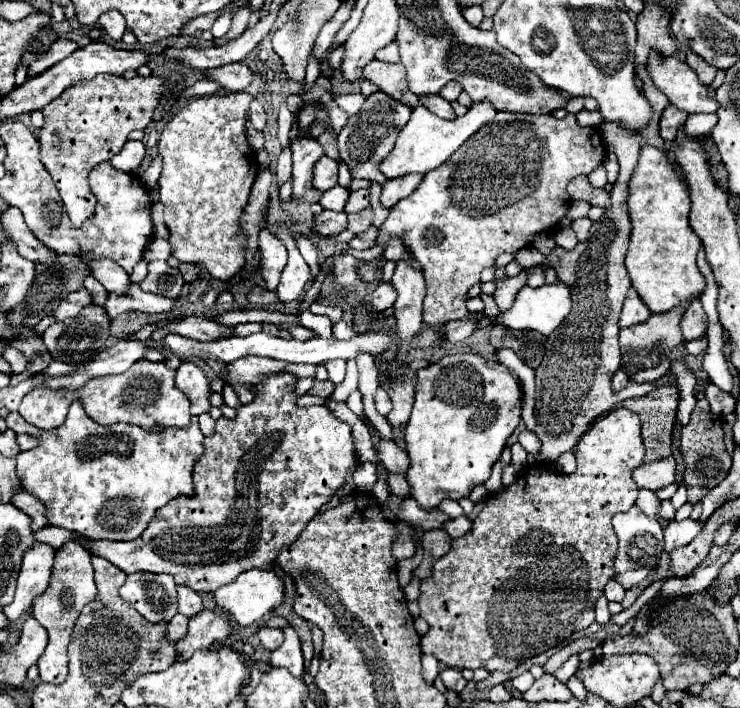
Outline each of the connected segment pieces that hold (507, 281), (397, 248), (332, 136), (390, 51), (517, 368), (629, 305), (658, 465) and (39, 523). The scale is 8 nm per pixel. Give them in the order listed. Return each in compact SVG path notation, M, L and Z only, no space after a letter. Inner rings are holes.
M526 270L522 274L518 274L516 278L502 278L496 282L496 294L494 294L494 300L498 304L498 308L502 312L506 312L510 306L512 306L512 300L516 296L516 292L526 284Z
M391 238L384 256L386 260L406 260L411 266L418 270L422 270L420 263L410 256L410 253L404 248L403 244L397 238Z
M332 129L325 131L324 134L317 138L317 140L320 142L320 144L322 144L322 146L324 146L325 155L335 161L340 159L340 155L337 149L337 135Z
M392 42L392 44L388 44L386 48L378 50L378 52L376 52L376 60L384 60L384 62L400 62L398 46Z
M498 350L496 352L498 362L502 362L518 380L522 386L522 422L528 430L534 430L534 370L528 368L512 350Z
M630 288L630 292L624 298L624 308L622 308L622 314L620 314L620 328L628 328L632 324L644 322L648 318L648 314L650 314L648 306L640 300L636 290Z
M668 456L658 462L640 464L638 468L632 470L632 478L640 488L648 488L656 492L658 488L672 484L676 480L676 460L674 456Z
M22 490L20 494L16 494L16 498L12 498L12 504L16 508L24 510L32 518L32 528L34 530L42 530L42 528L50 526L48 520L46 520L46 506L36 496L28 494L26 490Z

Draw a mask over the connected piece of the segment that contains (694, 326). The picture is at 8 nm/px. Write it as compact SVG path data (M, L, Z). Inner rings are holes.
M694 300L690 304L690 308L686 310L680 326L682 326L682 336L684 336L686 342L696 340L696 338L706 334L708 322L706 322L706 314L704 314L704 308L702 308L700 300Z

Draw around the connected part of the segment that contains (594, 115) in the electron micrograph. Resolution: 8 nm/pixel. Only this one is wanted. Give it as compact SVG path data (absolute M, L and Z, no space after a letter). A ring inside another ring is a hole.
M582 110L580 114L576 114L576 118L580 120L582 126L600 126L604 120L602 120L602 114L598 112L588 112L588 110Z

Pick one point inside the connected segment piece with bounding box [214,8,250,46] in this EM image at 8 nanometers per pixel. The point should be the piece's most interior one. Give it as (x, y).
(240, 20)

